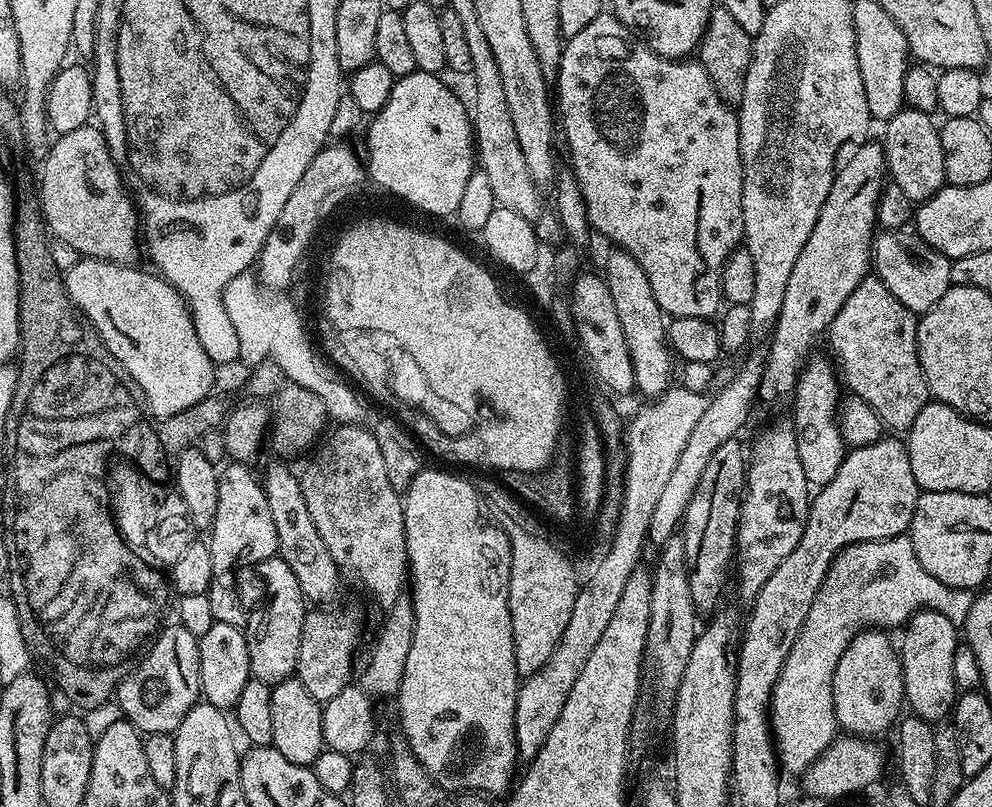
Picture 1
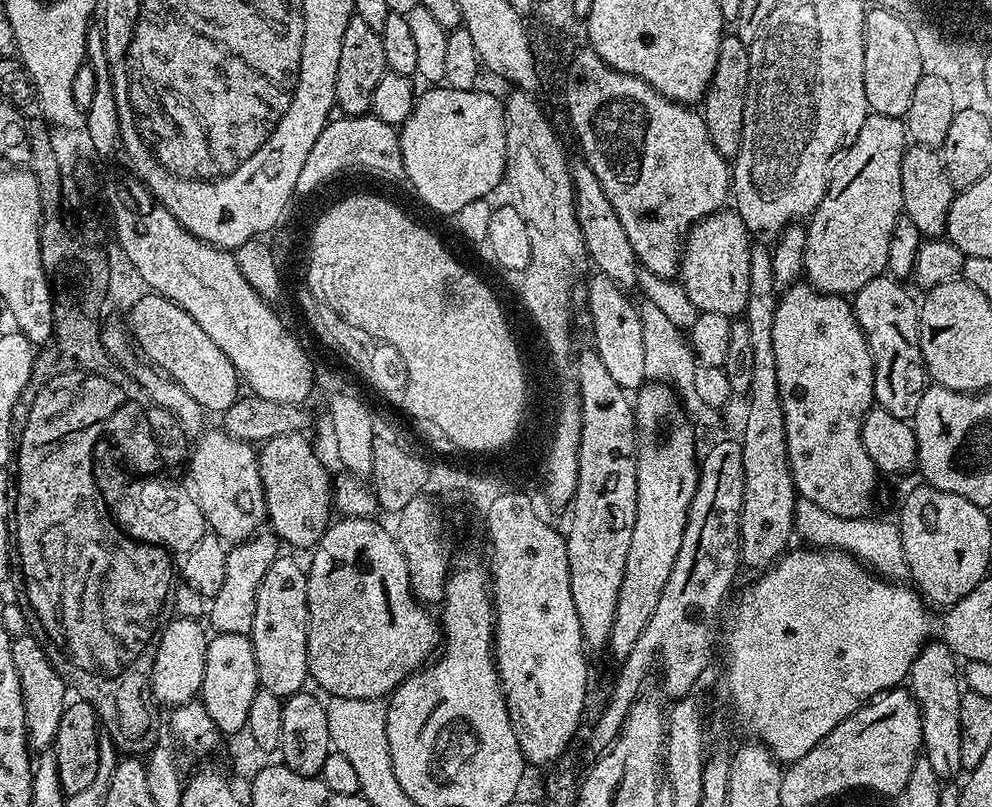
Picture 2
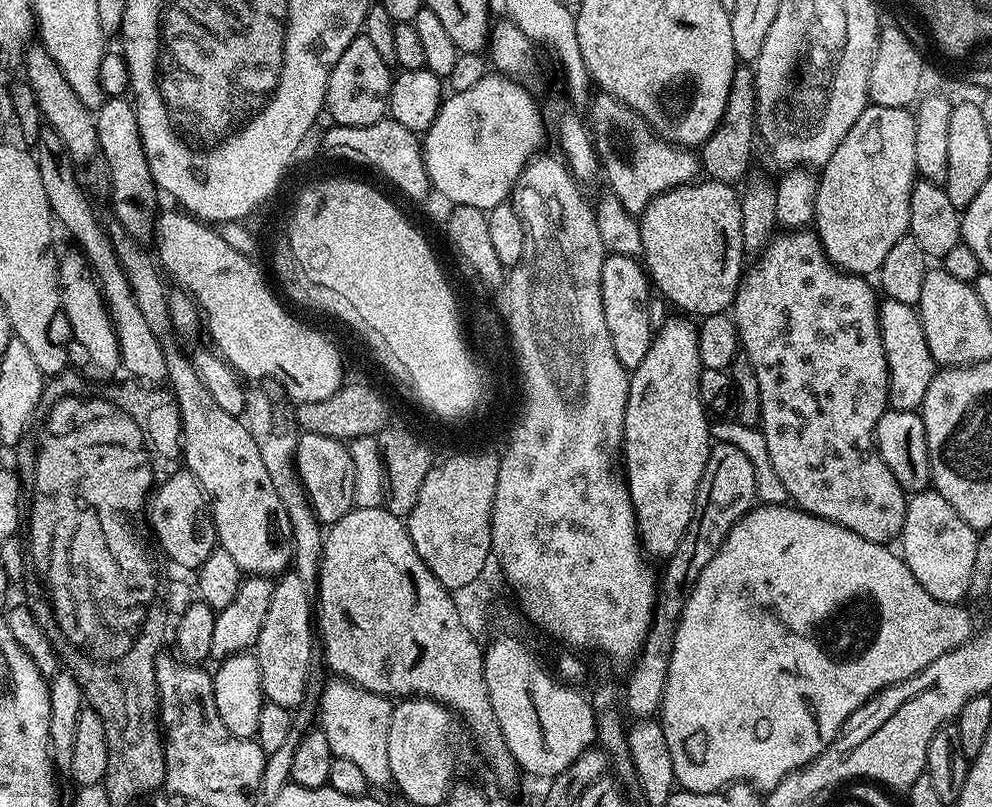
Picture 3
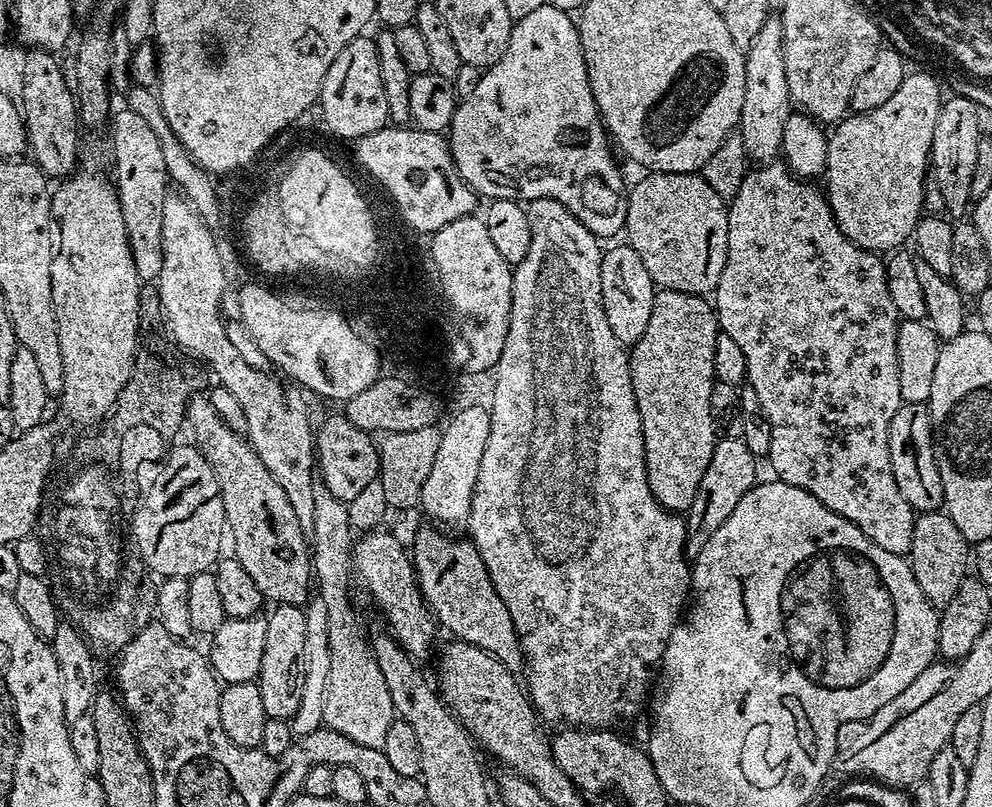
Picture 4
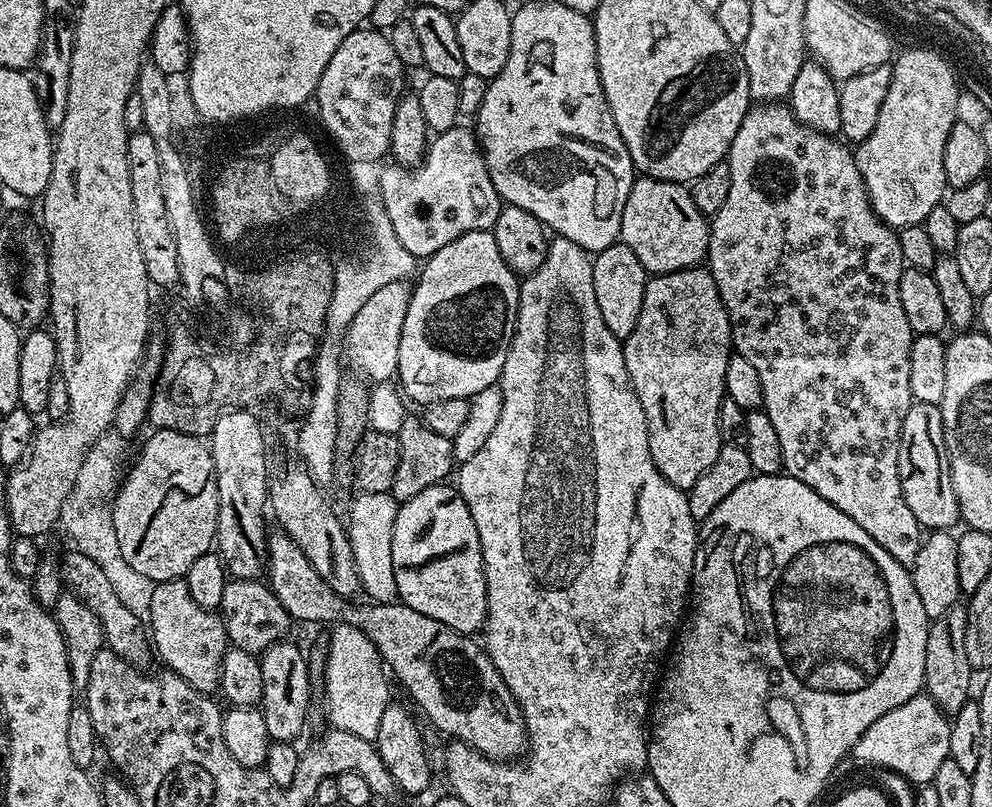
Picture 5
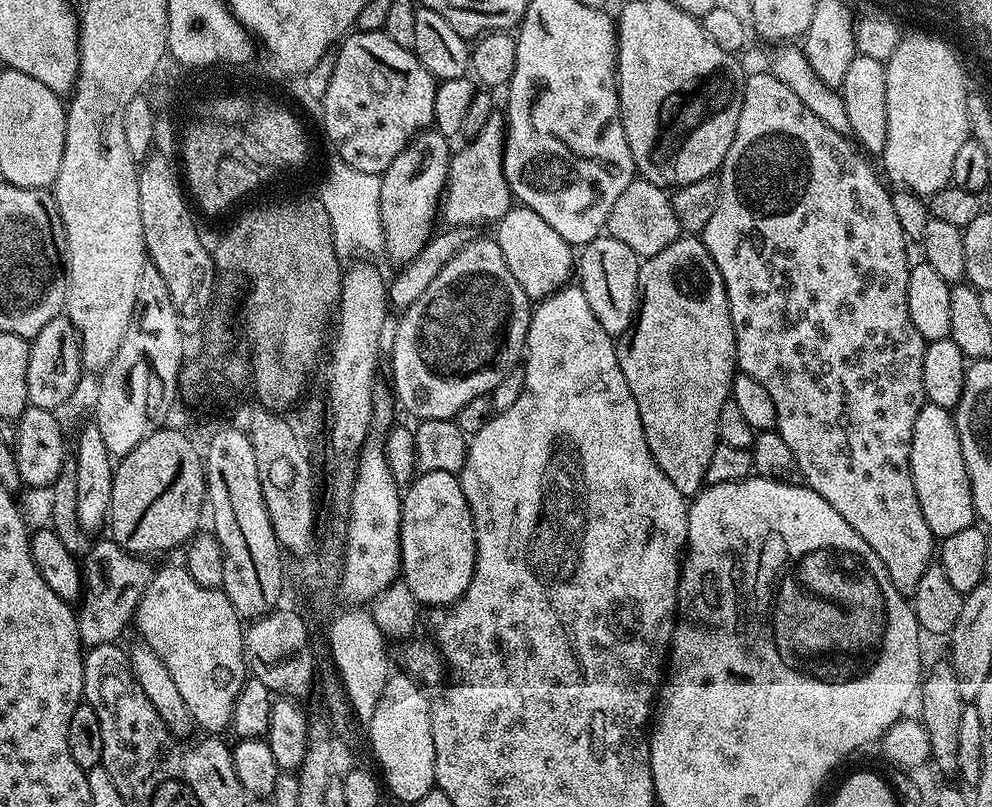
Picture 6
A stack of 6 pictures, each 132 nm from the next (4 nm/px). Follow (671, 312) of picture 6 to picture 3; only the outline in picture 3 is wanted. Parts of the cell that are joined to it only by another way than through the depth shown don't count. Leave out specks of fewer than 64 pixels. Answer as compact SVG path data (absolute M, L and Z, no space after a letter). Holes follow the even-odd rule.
M676 314L673 320L666 321L661 328L659 325L652 337L650 350L646 350L646 358L642 358L642 366L631 369L628 381L622 472L636 511L640 547L649 557L667 558L678 550L692 521L698 486L702 482L702 474L706 470L706 462L713 446L710 439L710 416L705 412L700 397L702 365L698 354L697 325L691 322L693 323L691 319Z

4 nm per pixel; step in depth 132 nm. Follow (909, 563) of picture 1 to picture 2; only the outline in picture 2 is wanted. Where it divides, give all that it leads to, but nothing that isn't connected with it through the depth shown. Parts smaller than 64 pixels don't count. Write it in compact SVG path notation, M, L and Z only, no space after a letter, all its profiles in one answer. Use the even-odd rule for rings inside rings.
M803 498L797 499L794 506L794 532L805 540L805 545L816 550L839 550L855 556L861 564L885 578L904 578L909 575L908 564L904 560L904 547L900 541L900 526L895 519L872 520L844 519L822 510L822 506L814 506L814 502Z

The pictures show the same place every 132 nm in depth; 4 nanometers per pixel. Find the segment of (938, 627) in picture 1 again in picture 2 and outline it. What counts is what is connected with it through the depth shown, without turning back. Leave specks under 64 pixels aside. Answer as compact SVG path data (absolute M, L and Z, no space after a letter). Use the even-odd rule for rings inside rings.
M929 642L921 648L918 658L914 658L910 673L910 691L922 718L922 756L930 762L941 782L955 781L956 775L962 772L962 726L958 718L962 684L956 663L957 657L947 644Z

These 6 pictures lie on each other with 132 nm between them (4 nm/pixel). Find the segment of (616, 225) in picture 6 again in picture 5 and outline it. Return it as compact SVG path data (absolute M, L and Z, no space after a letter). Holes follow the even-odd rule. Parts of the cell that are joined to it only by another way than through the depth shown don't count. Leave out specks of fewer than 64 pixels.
M641 175L633 180L626 206L622 206L620 240L638 254L638 262L642 262L645 272L677 272L705 263L709 227L709 217L694 206L692 193L685 185Z

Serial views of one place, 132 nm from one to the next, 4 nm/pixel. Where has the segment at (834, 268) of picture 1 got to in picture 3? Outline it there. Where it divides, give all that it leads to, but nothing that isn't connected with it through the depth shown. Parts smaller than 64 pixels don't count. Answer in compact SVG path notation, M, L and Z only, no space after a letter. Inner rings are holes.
M869 103L864 113L850 126L850 134L842 138L838 150L826 162L818 176L814 231L831 264L842 272L865 278L879 273L886 254L898 238L909 235L910 194L918 179L914 158L915 115L908 108L891 108Z

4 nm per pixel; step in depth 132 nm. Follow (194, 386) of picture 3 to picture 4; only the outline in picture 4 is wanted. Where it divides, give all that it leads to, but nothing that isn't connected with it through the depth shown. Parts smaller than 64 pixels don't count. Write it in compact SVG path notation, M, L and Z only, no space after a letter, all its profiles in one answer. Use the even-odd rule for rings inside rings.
M191 397L185 412L187 425L192 426L196 435L195 445L199 448L219 480L220 496L223 499L225 523L230 535L230 544L234 546L233 557L239 562L246 574L250 575L262 591L264 598L274 604L305 605L311 597L310 586L314 570L311 561L310 544L306 530L298 521L294 508L287 501L282 486L274 480L270 470L266 469L247 439L222 419L207 397Z

